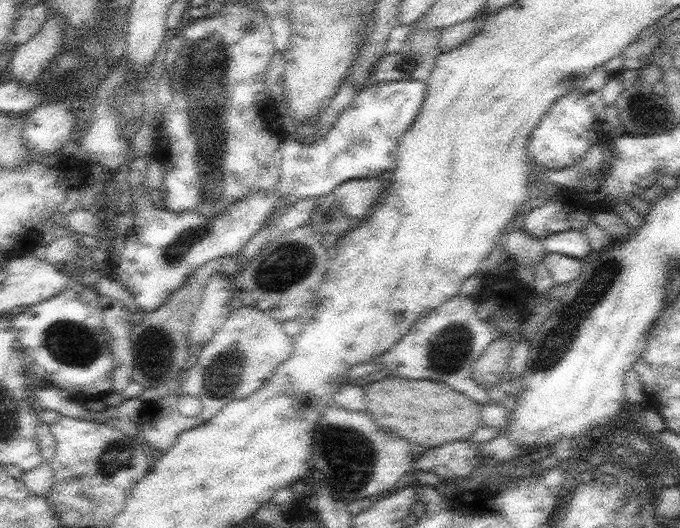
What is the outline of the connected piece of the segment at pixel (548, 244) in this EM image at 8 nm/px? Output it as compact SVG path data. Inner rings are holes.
M570 228L565 232L549 235L543 242L547 254L558 252L576 258L587 258L591 245L585 229Z

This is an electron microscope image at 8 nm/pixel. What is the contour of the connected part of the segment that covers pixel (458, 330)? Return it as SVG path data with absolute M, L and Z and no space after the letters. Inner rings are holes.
M456 295L425 314L398 344L370 363L382 364L384 369L401 378L444 382L481 405L492 402L486 389L474 380L472 369L500 333L478 314L478 305L473 297Z

